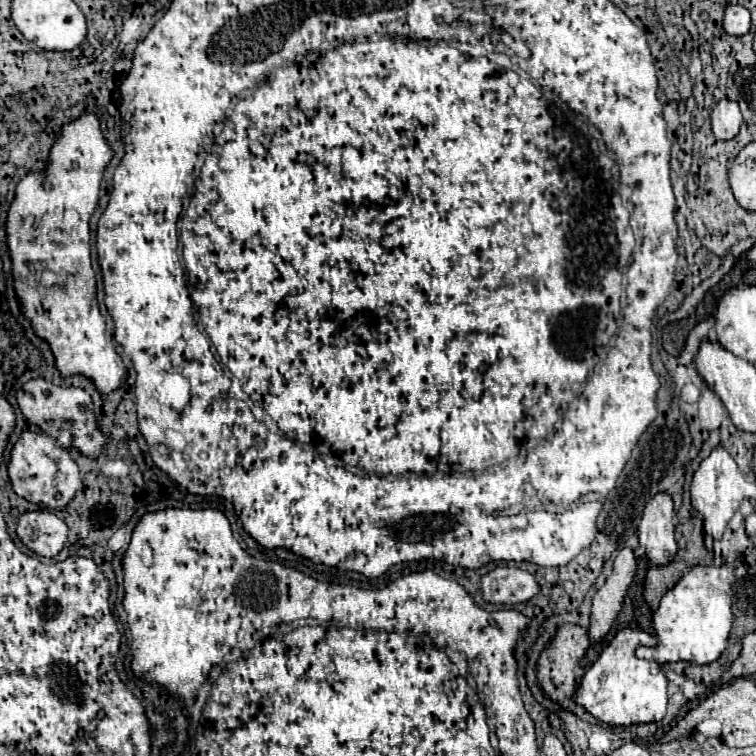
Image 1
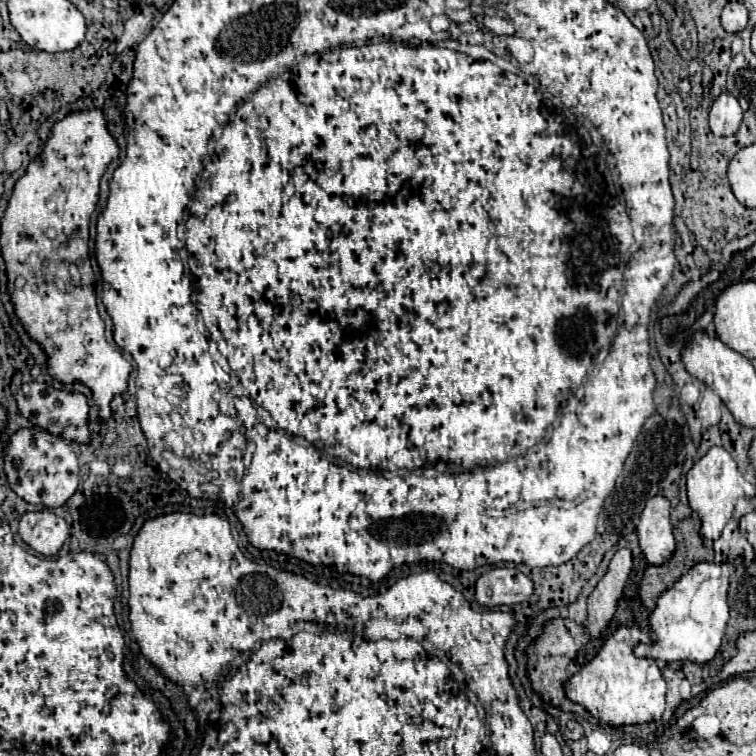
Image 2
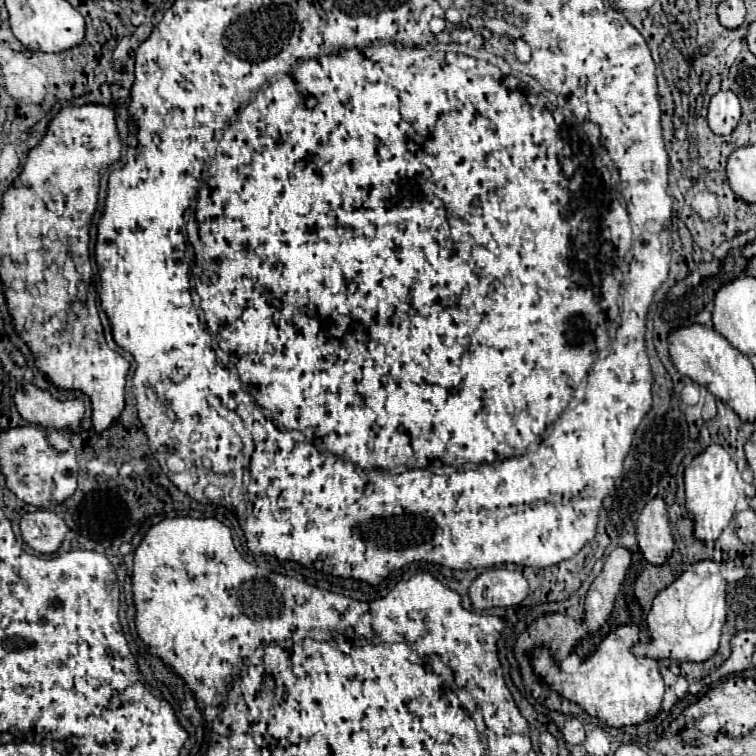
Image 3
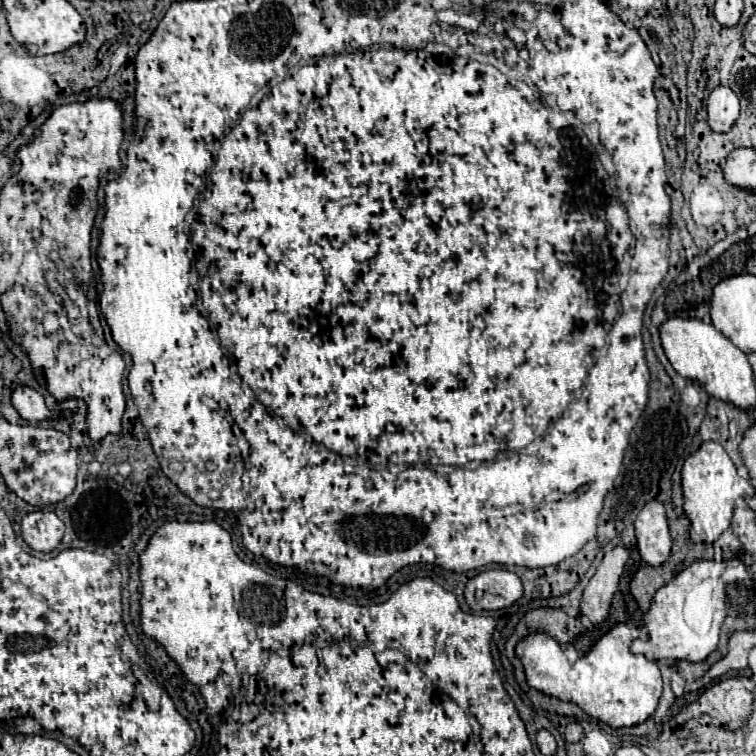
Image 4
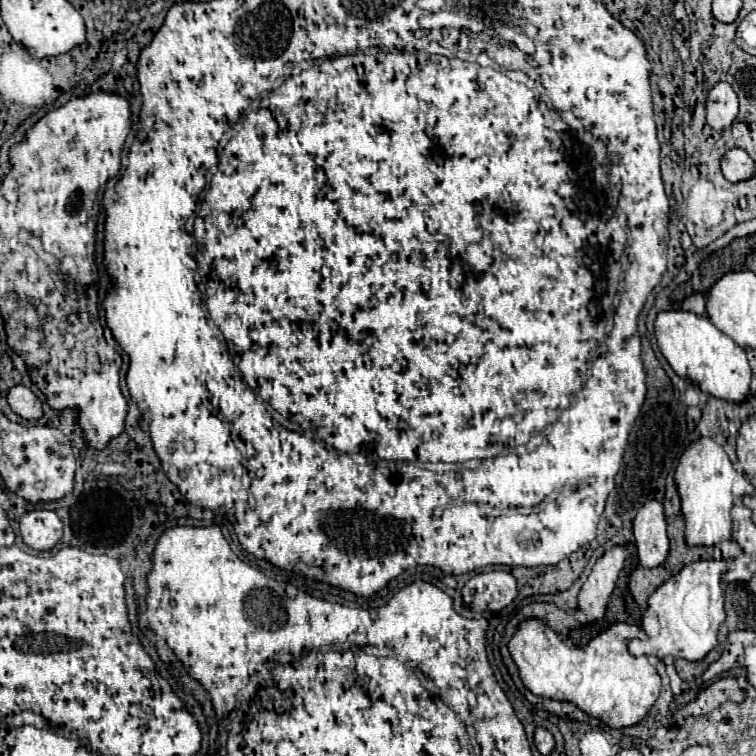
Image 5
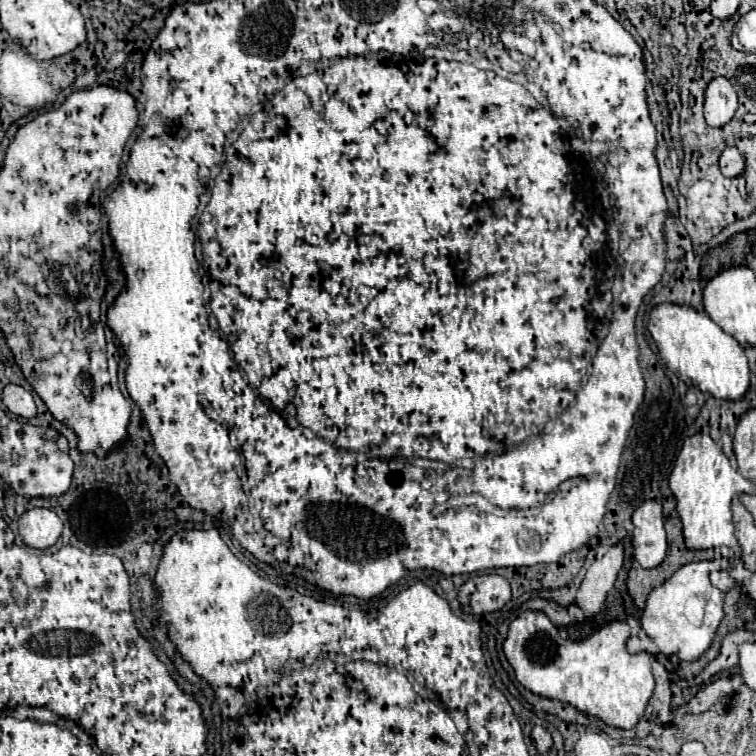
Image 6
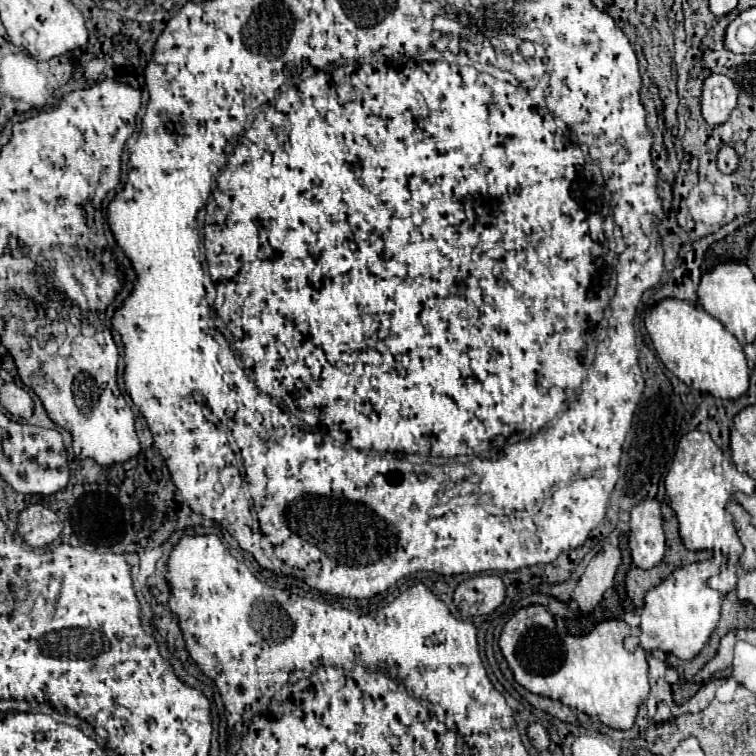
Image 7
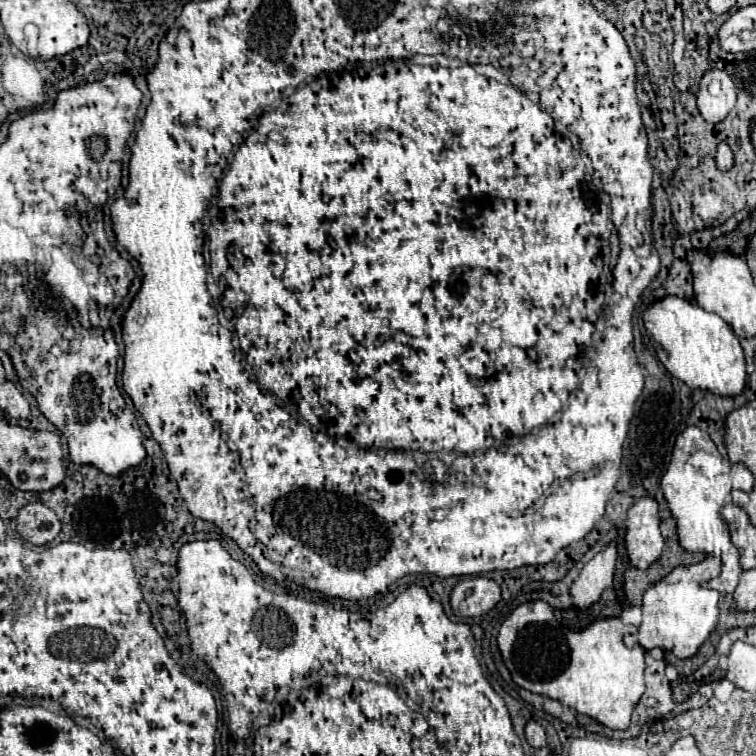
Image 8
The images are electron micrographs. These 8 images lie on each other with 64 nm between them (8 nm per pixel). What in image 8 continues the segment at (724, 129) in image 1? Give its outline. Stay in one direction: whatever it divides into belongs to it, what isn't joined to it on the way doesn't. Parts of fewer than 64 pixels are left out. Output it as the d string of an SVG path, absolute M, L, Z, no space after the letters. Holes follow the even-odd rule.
M724 70L704 74L698 92L698 110L706 122L722 122L736 104L736 86Z

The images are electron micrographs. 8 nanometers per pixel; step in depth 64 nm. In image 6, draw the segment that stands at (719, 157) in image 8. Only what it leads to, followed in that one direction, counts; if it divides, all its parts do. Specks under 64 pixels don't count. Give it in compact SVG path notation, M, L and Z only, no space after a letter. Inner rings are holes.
M726 148L720 156L720 170L726 178L736 178L744 172L746 160L738 148Z

